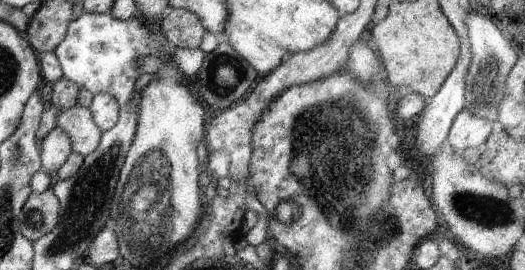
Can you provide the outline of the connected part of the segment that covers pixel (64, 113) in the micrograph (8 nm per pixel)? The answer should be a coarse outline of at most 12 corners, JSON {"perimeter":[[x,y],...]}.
{"perimeter":[[82,106],[60,110],[54,126],[70,138],[72,154],[94,152],[102,132]]}

